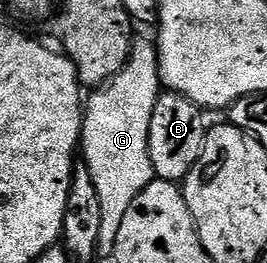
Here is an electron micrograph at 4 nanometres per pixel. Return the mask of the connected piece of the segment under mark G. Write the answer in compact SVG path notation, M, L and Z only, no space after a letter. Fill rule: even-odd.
M137 39L122 70L118 70L107 84L95 89L84 104L84 129L80 131L83 155L85 152L85 157L96 156L94 168L97 173L108 172L112 180L128 180L128 200L138 198L154 179L148 139L150 118L154 118L154 106L161 91L156 45L151 39Z

